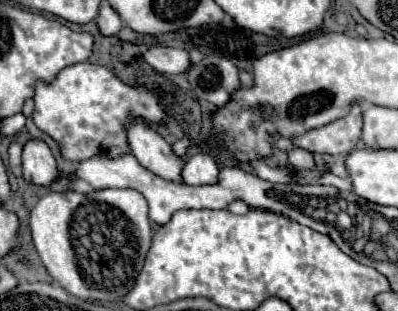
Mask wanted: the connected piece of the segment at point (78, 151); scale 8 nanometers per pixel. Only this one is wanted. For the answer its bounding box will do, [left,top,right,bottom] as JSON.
[35,63,165,161]

